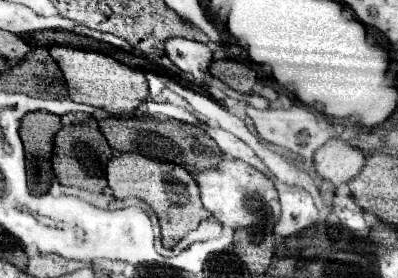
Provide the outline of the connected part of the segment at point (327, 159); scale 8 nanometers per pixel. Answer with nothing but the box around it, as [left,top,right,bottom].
[314,138,366,186]

